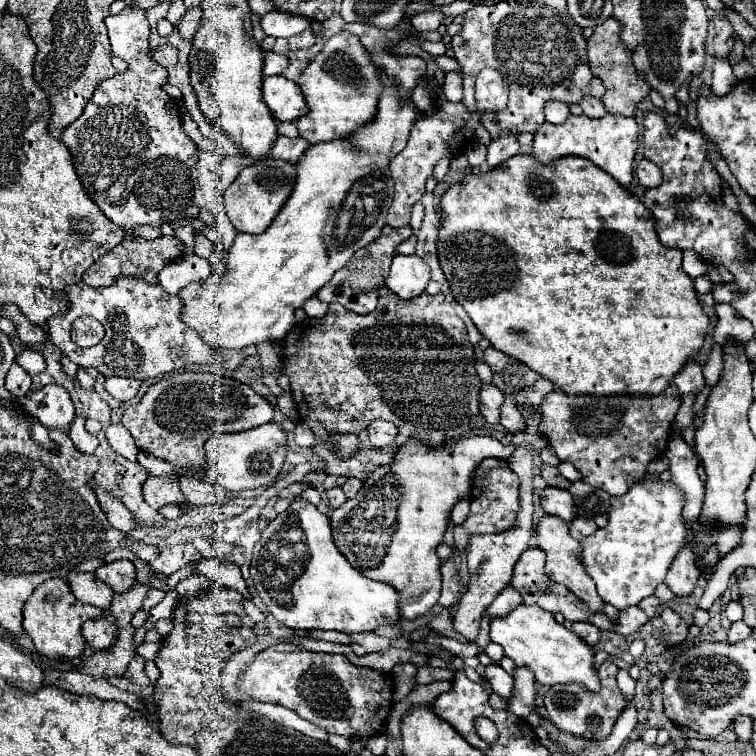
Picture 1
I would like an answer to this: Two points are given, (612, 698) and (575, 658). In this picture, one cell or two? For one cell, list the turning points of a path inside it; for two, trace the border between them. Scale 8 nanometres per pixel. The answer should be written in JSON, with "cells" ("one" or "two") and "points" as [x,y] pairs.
{"cells":"two","points":[[548,687],[556,684],[577,682],[578,684],[583,684],[589,691],[597,692],[601,686],[598,670]]}

